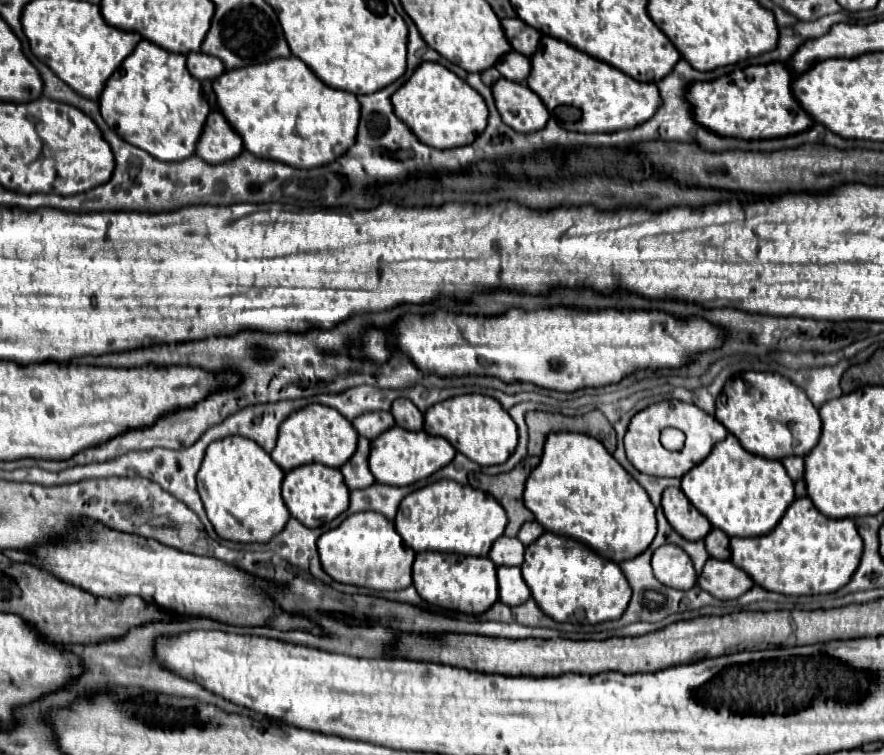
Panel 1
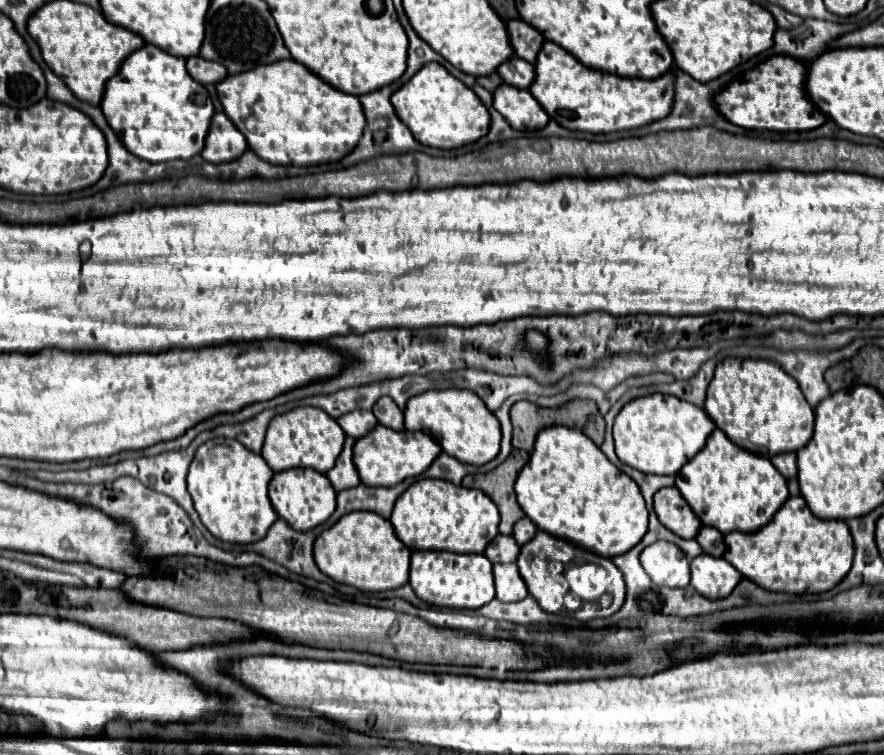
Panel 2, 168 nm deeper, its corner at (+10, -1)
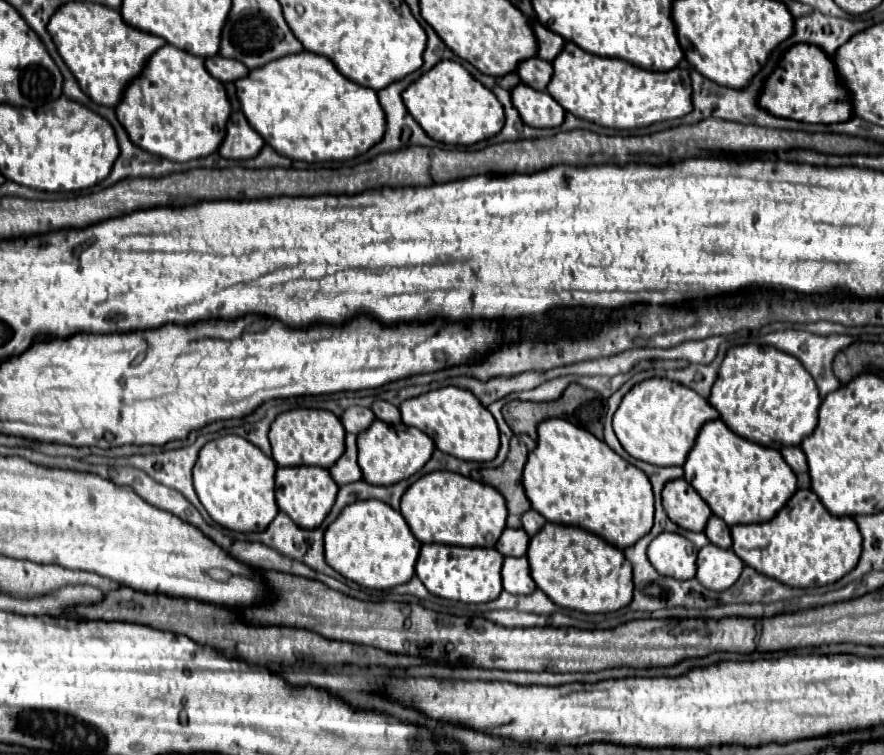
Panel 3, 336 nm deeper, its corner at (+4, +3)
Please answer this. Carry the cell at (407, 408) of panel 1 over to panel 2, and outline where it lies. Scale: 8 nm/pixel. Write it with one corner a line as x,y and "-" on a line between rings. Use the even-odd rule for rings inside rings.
380,397
376,401
376,405
372,407
372,413
374,413
374,417
378,419
380,425
386,425
394,431
404,429
404,415
390,397

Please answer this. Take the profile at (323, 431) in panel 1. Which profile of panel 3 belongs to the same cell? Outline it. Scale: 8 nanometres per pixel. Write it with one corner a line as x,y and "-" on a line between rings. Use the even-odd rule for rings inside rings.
292,409
274,419
268,437
272,445
272,459
278,463
278,467
316,465
316,467
330,469
330,465
334,465
338,457
344,453
346,429
332,411

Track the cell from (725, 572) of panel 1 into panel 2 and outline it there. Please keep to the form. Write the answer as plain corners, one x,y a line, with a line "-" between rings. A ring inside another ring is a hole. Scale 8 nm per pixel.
706,553
692,559
690,573
690,585
708,599
728,597
728,593
732,593
732,589
738,585
742,577
742,573
726,559
716,559

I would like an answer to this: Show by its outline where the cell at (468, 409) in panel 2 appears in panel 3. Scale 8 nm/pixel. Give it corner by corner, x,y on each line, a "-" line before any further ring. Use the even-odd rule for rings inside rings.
450,385
436,391
428,391
414,399
406,399
400,405
400,413
404,425
418,427
426,435
430,435
436,447
448,455
454,455
464,461
492,461
498,453
498,425
494,417
490,417
488,409
468,389

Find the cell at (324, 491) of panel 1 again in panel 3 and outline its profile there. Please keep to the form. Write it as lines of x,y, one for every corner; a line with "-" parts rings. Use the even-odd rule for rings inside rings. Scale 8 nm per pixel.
280,467
276,471
276,503
302,529
320,527
336,501
338,485
322,467

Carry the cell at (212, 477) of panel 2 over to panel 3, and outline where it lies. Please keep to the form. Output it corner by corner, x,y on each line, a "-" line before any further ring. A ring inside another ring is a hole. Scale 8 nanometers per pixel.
226,435
206,443
194,465
194,489
208,515
222,527
240,533
262,531
278,515
274,501
276,463
256,445
238,435

